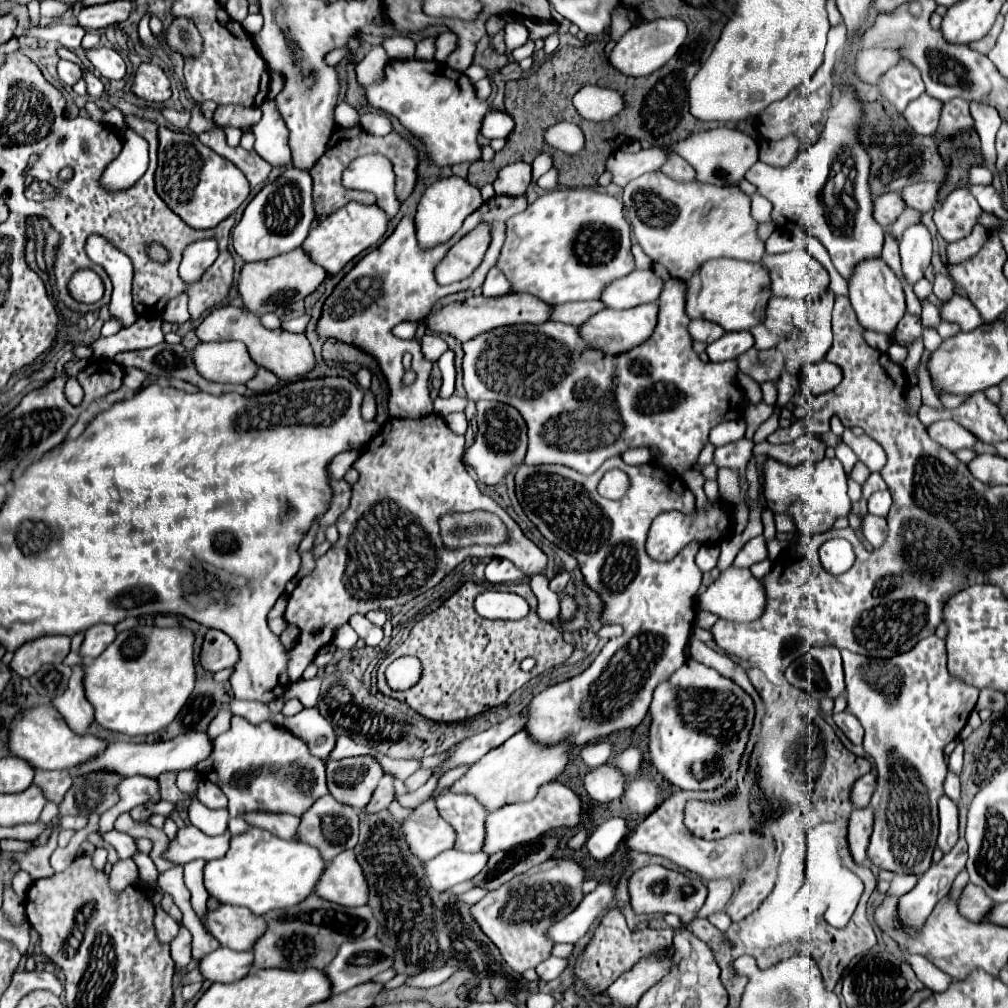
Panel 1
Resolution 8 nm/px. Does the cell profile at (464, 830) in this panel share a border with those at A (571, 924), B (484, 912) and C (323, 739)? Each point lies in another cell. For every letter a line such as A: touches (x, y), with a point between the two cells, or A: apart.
A: apart
B: apart
C: apart

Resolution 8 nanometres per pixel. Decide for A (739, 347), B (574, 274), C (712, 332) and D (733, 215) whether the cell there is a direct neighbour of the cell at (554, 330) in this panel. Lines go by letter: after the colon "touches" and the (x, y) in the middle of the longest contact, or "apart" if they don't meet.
A: touches (723, 360)
B: apart
C: touches (688, 331)
D: touches (678, 278)

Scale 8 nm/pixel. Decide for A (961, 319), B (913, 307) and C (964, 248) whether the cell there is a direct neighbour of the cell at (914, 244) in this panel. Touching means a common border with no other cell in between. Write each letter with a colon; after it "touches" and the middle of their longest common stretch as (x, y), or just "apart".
A: apart
B: touches (908, 283)
C: apart

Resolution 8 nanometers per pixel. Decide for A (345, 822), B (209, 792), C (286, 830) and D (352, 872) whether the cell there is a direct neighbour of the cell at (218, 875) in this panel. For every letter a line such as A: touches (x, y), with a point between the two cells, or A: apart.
A: touches (312, 846)
B: apart
C: touches (271, 832)
D: touches (319, 878)

